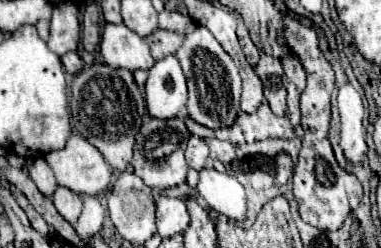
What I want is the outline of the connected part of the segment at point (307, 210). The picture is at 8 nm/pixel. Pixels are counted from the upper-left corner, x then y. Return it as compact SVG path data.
M285 17L285 41L307 71L307 87L301 93L301 127L305 135L299 151L299 161L295 165L293 195L299 203L299 213L305 223L317 229L335 231L343 225L345 217L359 205L363 193L357 177L349 175L337 165L333 149L327 139L329 119L331 119L331 91L335 85L335 75L330 62L323 57L323 53L317 47L317 33L313 27L305 27L293 17Z

